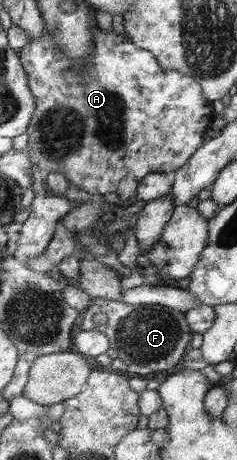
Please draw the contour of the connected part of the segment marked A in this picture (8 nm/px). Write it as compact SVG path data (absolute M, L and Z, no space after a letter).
M94 22L94 39L95 50L84 62L67 58L66 53L62 51L61 44L54 40L54 36L50 30L46 28L46 32L41 38L29 40L21 49L20 56L22 57L22 65L27 71L28 80L30 81L31 90L34 92L37 107L35 109L34 119L31 121L27 135L29 136L29 156L33 163L37 163L43 170L49 172L62 172L71 182L74 189L82 189L92 196L100 196L103 194L113 193L118 195L123 202L133 201L138 192L138 188L142 180L151 173L168 173L174 175L174 172L183 168L184 164L193 156L205 143L204 134L211 128L211 120L215 112L213 111L213 102L210 101L202 89L202 84L192 76L179 71L165 69L159 64L154 53L147 49L139 48L126 31L118 34L111 29L110 32L103 32Z

